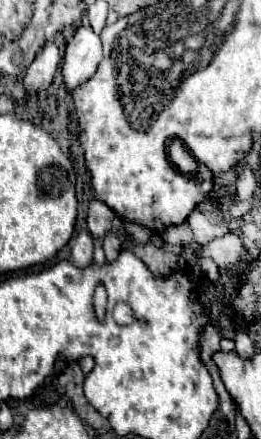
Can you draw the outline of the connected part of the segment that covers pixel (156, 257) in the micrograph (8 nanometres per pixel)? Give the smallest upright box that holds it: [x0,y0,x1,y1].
[123,243,177,277]

